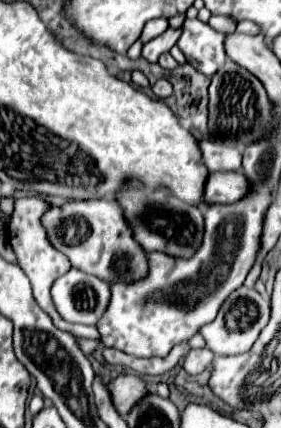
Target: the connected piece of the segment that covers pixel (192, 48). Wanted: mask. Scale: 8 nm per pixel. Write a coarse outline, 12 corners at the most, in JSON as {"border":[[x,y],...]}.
{"border":[[184,21],[178,47],[186,63],[212,77],[226,61],[224,35]]}

